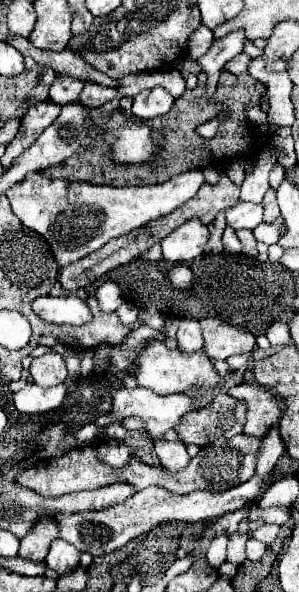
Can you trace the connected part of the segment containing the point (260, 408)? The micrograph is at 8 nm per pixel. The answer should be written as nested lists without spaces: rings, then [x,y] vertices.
[[[239,383],[229,387],[231,397],[237,397],[247,403],[247,423],[243,433],[253,437],[265,437],[271,427],[279,423],[279,415],[283,413],[283,403],[271,395],[265,387],[255,383]]]

